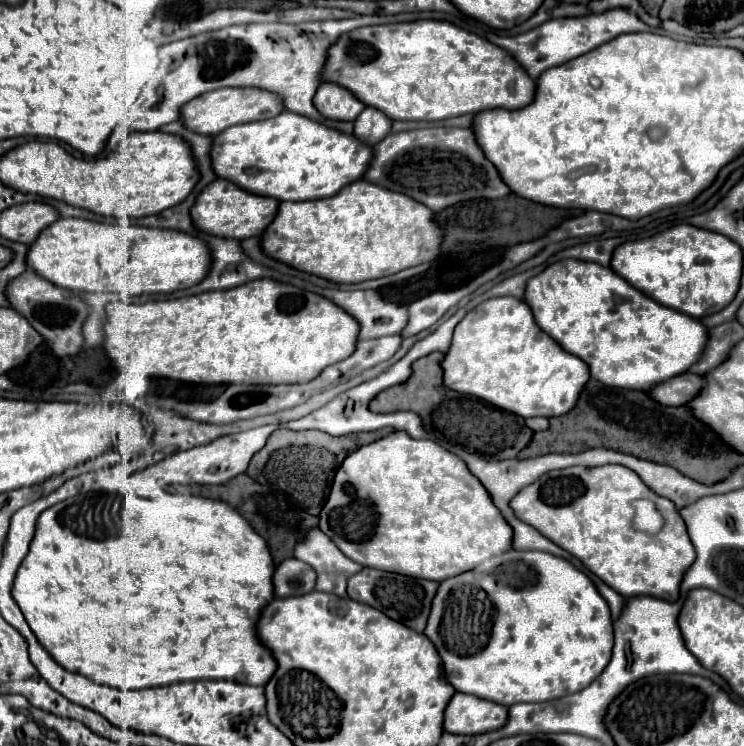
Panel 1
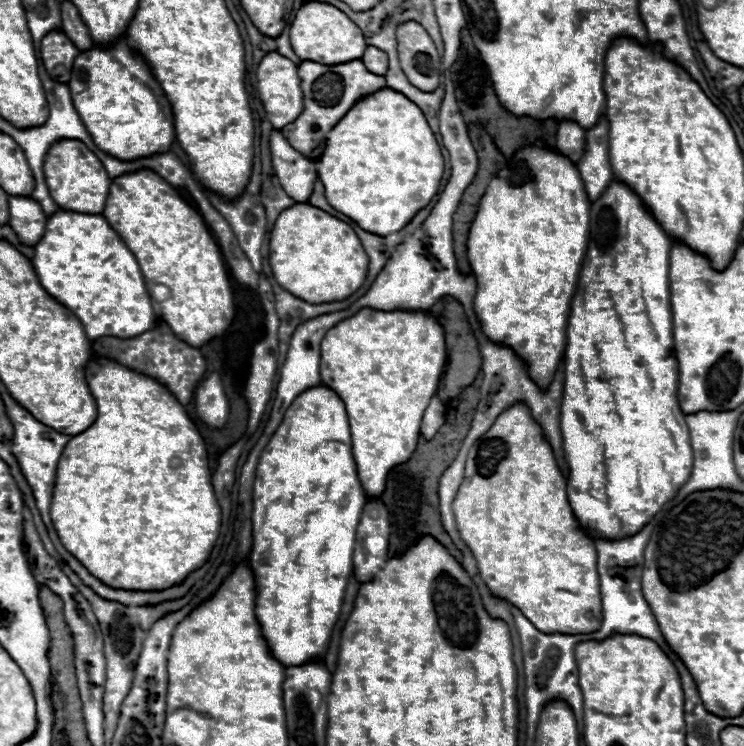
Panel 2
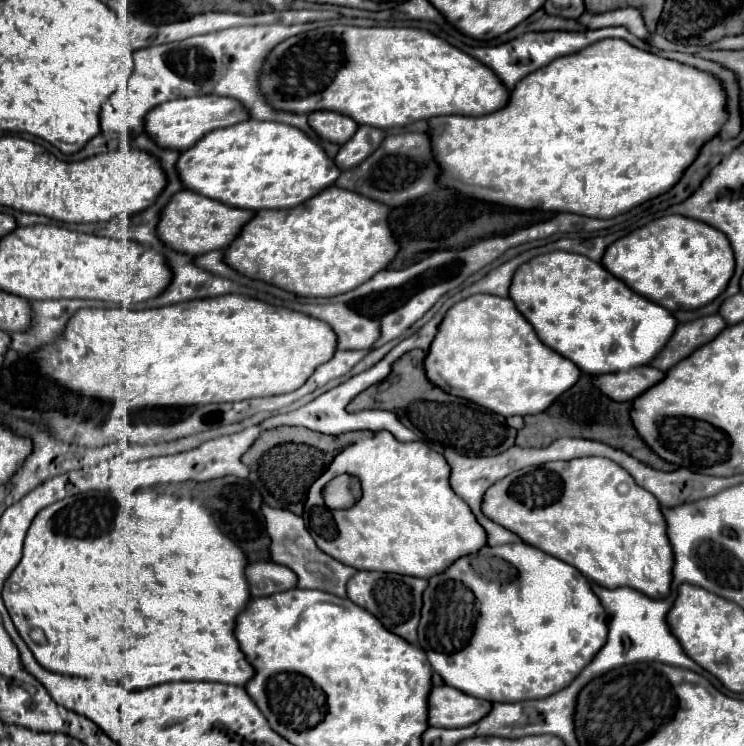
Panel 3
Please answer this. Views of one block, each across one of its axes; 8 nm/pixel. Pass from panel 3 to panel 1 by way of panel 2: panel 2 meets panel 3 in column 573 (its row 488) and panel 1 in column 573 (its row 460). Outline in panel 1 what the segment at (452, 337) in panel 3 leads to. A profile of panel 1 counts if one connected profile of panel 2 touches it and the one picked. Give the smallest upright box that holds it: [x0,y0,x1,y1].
[442,298,590,418]

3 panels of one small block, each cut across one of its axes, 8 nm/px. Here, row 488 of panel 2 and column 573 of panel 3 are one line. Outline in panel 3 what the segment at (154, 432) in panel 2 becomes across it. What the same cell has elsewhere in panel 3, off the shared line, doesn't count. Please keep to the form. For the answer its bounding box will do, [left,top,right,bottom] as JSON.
[428,38,726,218]

